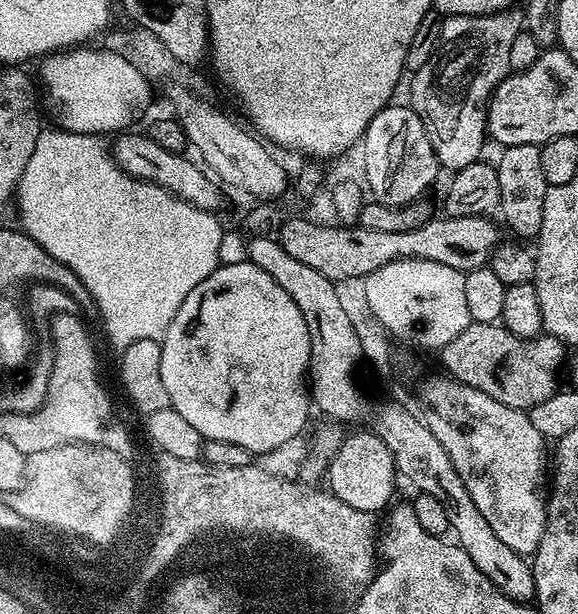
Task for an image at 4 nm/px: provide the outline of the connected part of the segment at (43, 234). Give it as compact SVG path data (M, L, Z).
M43 130L40 138L36 138L32 158L28 158L28 166L24 166L24 174L18 179L16 201L18 200L18 216L22 219L20 221L22 231L27 232L40 246L44 246L44 250L48 250L48 254L52 254L52 258L64 262L64 266L71 268L80 278L80 282L84 282L84 286L88 286L94 299L94 308L102 315L102 324L106 327L111 342L118 344L119 349L124 349L132 342L141 340L161 341L172 318L176 318L176 310L180 310L184 298L188 298L188 294L192 294L192 290L196 290L196 286L200 286L200 282L204 282L204 278L208 278L208 274L212 274L220 267L218 255L220 254L220 238L224 231L223 225L218 225L217 215L214 212L202 212L196 205L182 200L179 196L173 196L168 190L164 190L152 182L132 178L127 172L120 170L120 166L114 161L107 141L105 144L102 141L105 139L101 135L81 136L75 132L53 131Z

